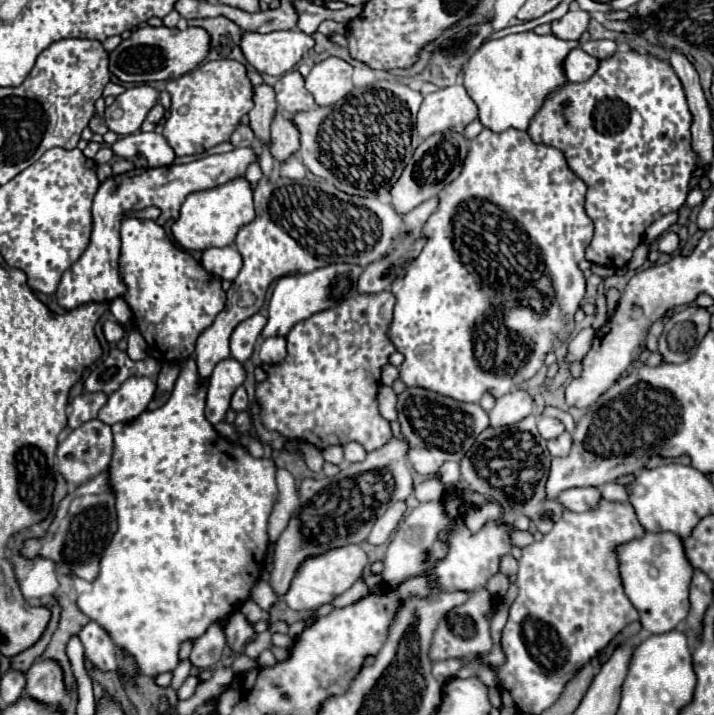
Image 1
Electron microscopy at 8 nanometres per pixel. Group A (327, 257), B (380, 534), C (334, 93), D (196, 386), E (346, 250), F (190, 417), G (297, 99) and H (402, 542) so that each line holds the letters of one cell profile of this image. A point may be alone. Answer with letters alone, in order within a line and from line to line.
A E
B
C
D F
G
H

